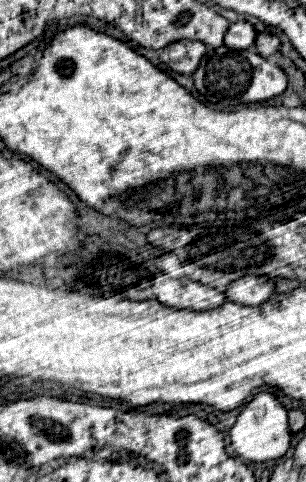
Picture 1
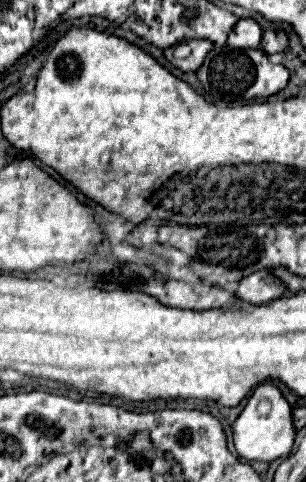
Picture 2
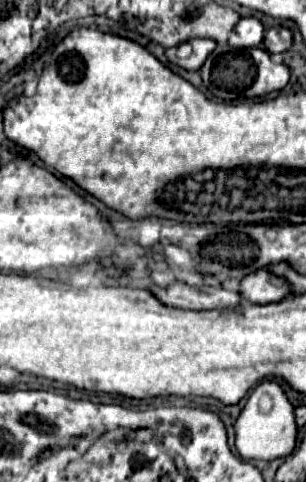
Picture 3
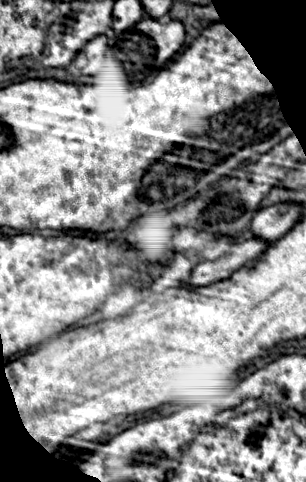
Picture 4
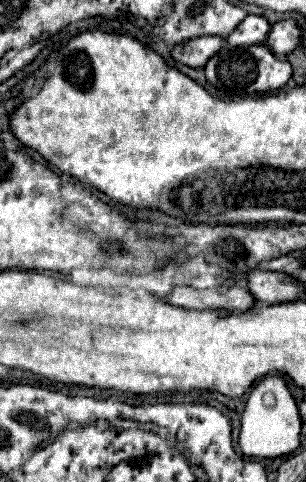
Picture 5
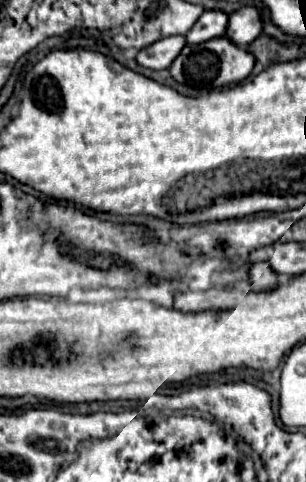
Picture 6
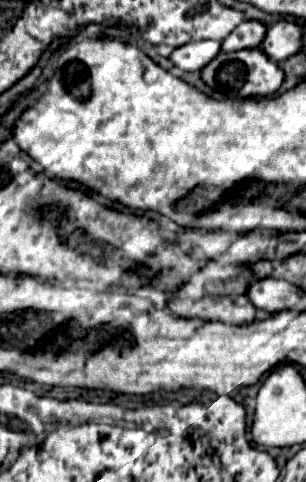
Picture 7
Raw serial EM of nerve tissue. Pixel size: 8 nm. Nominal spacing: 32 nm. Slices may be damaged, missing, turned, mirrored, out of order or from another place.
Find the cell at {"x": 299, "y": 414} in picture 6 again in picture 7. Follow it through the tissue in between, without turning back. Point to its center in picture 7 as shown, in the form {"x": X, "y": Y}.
{"x": 284, "y": 418}

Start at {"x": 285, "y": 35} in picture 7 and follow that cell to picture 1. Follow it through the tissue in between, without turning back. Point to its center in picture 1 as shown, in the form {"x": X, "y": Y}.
{"x": 266, "y": 44}

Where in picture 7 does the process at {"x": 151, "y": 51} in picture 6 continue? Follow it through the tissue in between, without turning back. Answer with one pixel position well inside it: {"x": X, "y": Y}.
{"x": 194, "y": 57}

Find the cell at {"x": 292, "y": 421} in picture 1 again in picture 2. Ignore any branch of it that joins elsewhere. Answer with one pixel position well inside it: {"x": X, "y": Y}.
{"x": 301, "y": 416}

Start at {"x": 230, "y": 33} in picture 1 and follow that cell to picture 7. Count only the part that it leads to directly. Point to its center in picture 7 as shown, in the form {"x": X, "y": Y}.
{"x": 250, "y": 34}

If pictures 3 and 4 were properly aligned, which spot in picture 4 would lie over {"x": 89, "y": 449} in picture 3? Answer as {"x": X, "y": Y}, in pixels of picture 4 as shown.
{"x": 207, "y": 452}

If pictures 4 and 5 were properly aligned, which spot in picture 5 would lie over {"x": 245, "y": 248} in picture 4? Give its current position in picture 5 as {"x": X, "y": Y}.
{"x": 228, "y": 295}

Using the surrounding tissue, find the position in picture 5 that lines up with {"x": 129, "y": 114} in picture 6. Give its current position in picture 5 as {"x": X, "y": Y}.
{"x": 160, "y": 104}

